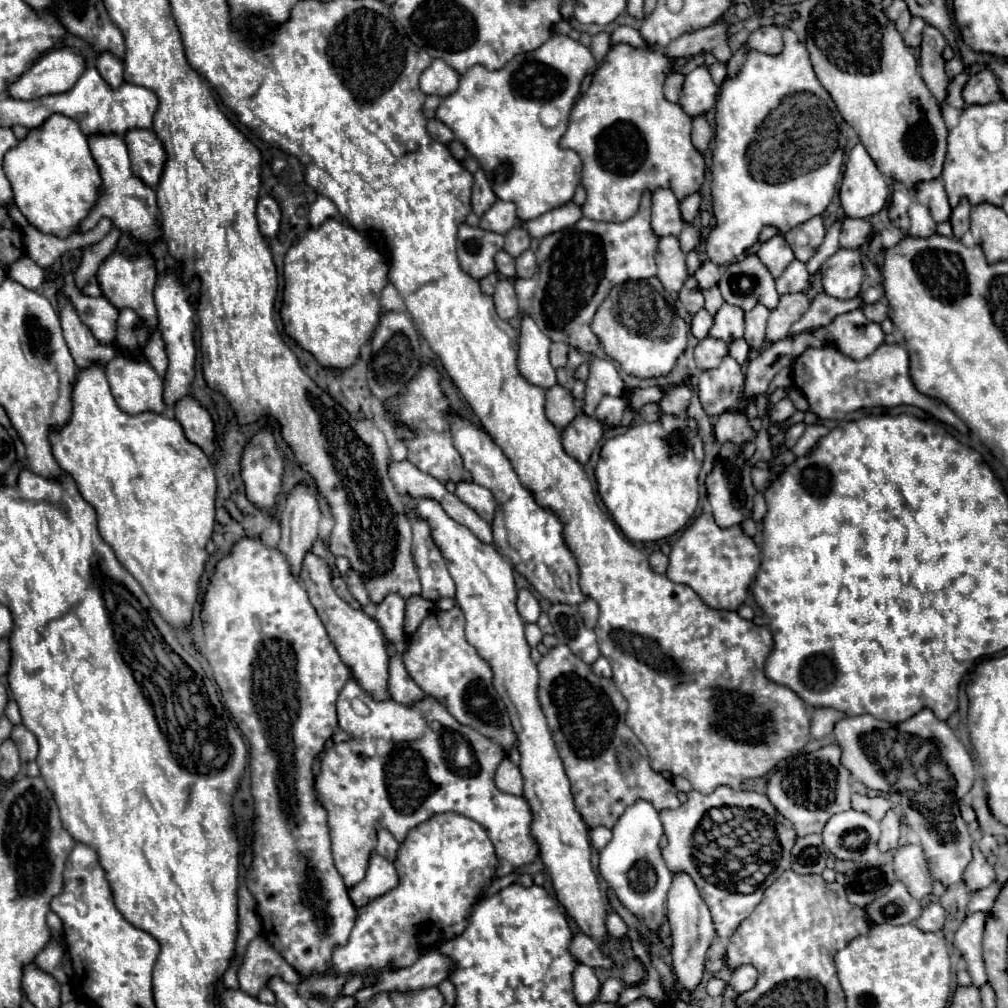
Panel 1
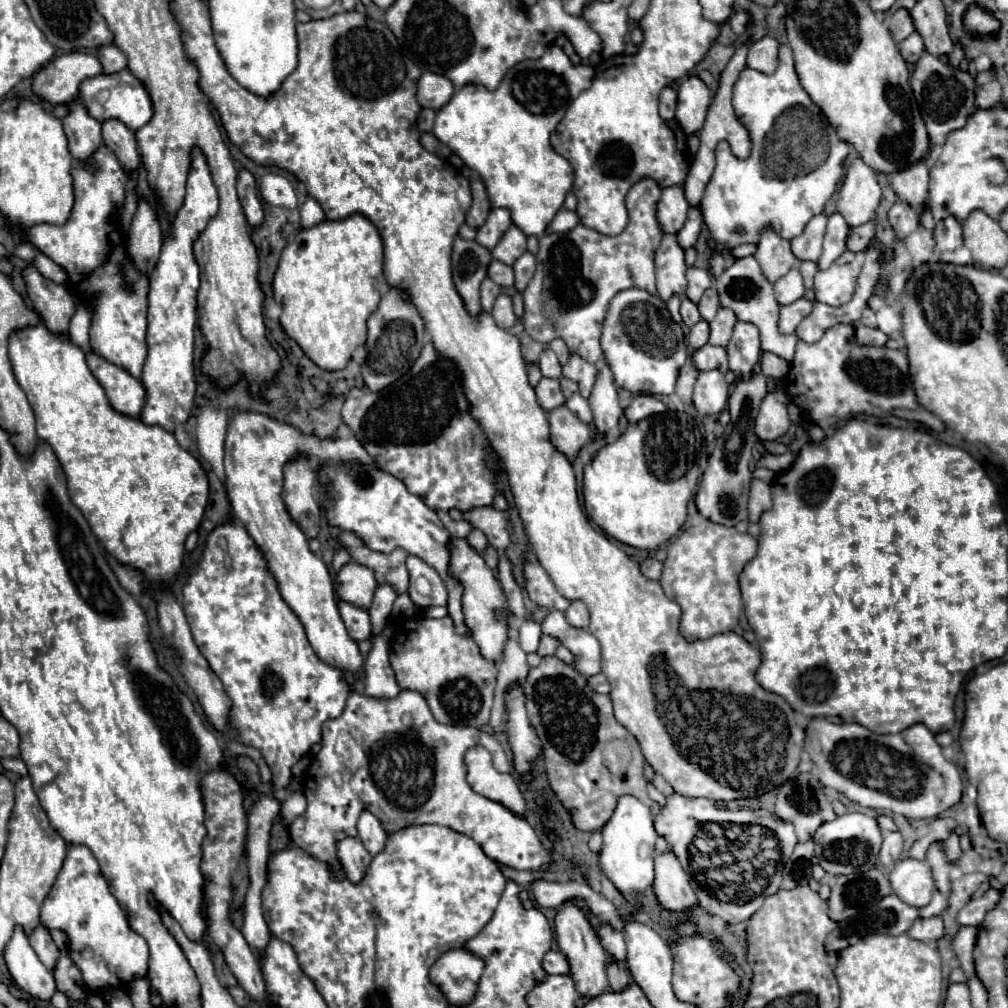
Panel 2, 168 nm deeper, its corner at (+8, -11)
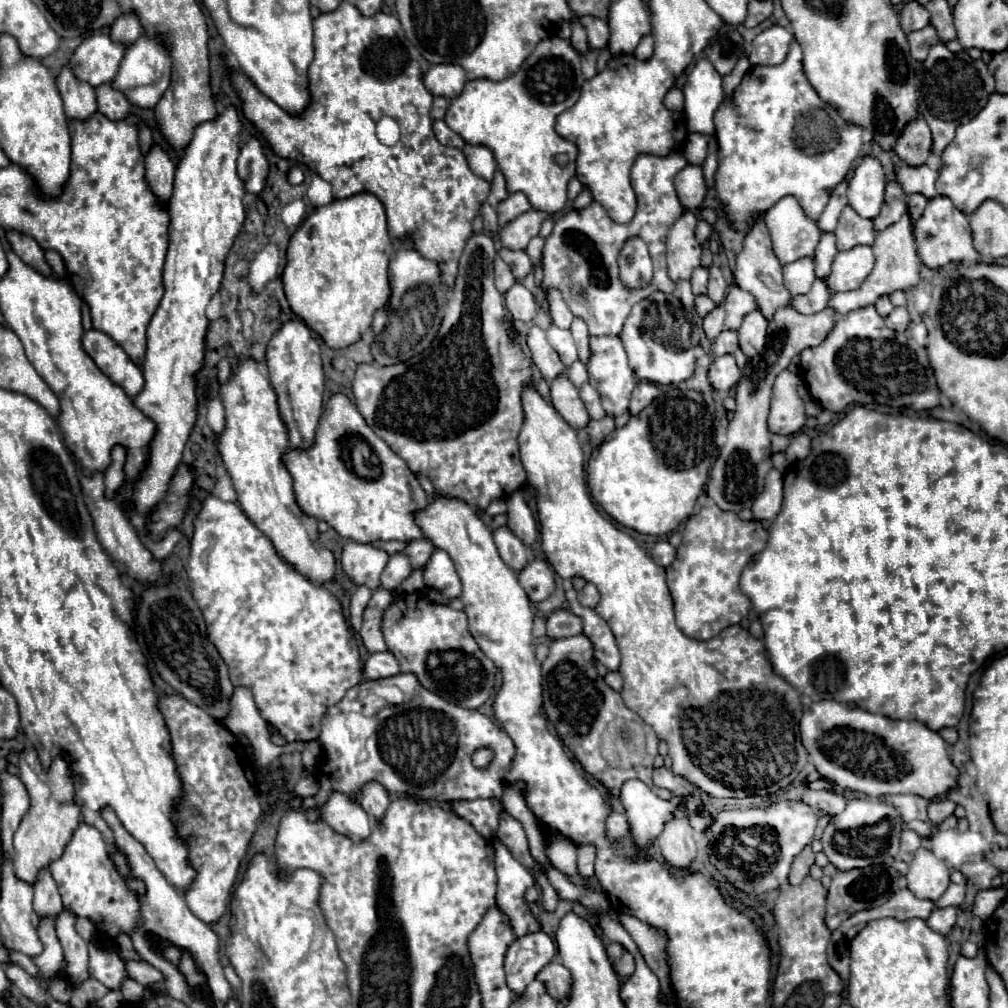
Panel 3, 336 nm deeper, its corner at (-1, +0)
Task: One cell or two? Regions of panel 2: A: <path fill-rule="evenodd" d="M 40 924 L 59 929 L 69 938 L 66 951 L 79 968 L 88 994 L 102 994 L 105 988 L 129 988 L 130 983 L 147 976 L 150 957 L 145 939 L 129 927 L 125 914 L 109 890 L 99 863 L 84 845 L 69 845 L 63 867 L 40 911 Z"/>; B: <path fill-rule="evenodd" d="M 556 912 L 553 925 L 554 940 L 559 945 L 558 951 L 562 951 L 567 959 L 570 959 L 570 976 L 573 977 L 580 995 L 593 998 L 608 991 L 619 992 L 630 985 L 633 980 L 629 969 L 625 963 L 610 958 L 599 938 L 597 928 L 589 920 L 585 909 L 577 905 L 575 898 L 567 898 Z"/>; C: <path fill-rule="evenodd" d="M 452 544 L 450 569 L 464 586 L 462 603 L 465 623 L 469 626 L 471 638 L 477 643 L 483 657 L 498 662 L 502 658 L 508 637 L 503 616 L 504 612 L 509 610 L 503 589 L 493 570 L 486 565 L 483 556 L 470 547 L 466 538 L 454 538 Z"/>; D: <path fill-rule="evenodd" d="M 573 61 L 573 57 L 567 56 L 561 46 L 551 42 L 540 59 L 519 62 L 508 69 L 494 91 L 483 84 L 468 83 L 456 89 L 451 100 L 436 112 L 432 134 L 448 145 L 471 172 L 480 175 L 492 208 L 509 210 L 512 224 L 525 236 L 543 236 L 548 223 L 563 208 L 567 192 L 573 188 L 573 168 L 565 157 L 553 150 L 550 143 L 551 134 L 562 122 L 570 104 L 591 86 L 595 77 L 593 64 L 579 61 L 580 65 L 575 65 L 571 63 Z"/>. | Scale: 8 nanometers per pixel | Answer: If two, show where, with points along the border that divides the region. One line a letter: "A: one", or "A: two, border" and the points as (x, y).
A: one
B: two, border (611, 959), (605, 969), (609, 990)
C: one
D: one

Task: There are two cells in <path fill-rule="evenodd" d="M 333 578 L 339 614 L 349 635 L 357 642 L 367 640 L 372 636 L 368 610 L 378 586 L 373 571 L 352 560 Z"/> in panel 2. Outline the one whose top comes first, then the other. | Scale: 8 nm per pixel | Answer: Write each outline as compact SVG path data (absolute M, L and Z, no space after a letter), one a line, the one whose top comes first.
M350 561L339 572L333 573L336 598L359 609L369 610L373 604L377 583L373 571Z
M337 600L339 614L349 635L357 642L367 640L372 636L372 628L368 610L359 609L350 603Z

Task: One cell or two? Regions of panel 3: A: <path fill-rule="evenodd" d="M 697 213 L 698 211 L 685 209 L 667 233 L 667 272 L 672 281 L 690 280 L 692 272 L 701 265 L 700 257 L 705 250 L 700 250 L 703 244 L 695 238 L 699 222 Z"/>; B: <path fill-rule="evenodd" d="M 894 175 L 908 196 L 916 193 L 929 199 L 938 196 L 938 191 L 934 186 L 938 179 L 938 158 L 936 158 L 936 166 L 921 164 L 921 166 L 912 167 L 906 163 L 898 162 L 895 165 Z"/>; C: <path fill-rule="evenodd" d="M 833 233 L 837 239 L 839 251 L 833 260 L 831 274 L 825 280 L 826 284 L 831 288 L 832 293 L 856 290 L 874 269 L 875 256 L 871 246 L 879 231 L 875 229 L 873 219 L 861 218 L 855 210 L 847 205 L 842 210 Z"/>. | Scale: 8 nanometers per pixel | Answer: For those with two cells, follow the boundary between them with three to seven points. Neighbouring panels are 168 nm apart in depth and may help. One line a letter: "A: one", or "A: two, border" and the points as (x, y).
A: one
B: one
C: two, border (870, 247), (866, 244), (860, 244), (839, 251)

